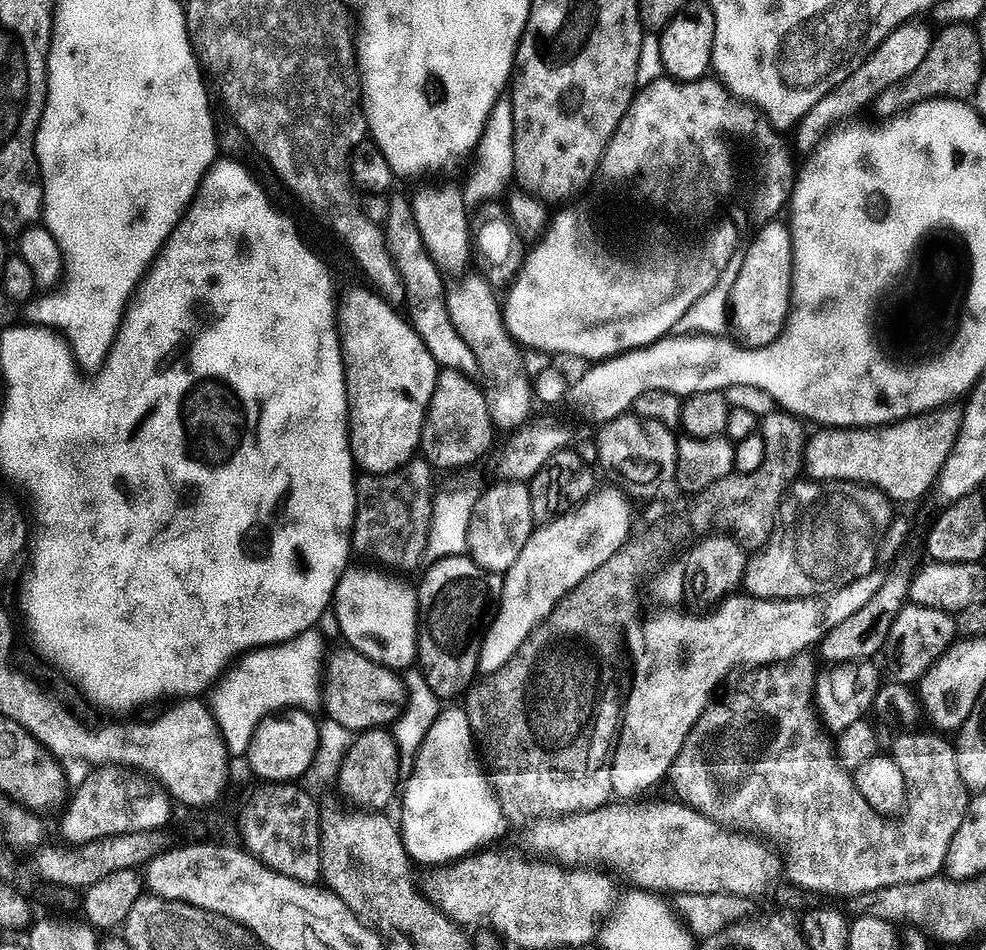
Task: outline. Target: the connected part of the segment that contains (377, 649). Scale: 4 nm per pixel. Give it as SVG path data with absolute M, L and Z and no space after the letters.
M349 567L344 577L336 583L336 595L334 597L334 612L336 608L336 624L340 632L345 636L347 643L361 652L366 658L370 658L375 664L381 664L393 670L408 670L417 663L418 653L416 644L420 640L422 617L420 614L420 597L417 589L412 588L404 580L399 580L399 575L389 574L384 570L372 568Z

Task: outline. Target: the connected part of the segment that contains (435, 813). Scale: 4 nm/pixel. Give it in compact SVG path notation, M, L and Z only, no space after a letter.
M459 711L458 718L442 714L437 720L437 730L430 730L421 746L411 776L402 790L402 822L400 831L408 857L413 863L430 864L440 868L483 849L510 832L510 825L501 804L492 791L485 771L481 768L475 740L471 736L468 713Z

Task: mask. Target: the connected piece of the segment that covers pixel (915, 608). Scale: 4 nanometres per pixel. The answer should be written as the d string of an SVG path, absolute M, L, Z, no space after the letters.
M913 603L905 606L894 618L882 651L883 658L888 659L891 679L897 684L919 685L924 675L938 662L938 658L942 658L942 654L946 654L946 650L956 643L956 620L957 617L950 612L930 610Z

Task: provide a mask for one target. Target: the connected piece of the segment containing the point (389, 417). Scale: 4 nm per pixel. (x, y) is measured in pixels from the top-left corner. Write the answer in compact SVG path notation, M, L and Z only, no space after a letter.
M367 290L368 292L352 292L348 296L348 309L341 311L338 316L338 328L340 331L340 343L344 354L344 377L348 383L348 431L352 441L352 458L355 467L361 473L369 476L381 476L382 474L390 474L391 472L401 471L409 463L408 459L412 455L417 455L420 447L420 439L423 434L423 426L425 416L431 406L431 400L434 398L436 388L436 380L439 378L441 369L438 367L435 358L430 350L424 345L422 338L417 334L415 329L407 319L402 315L399 316L397 309L389 304L383 296L375 291Z

